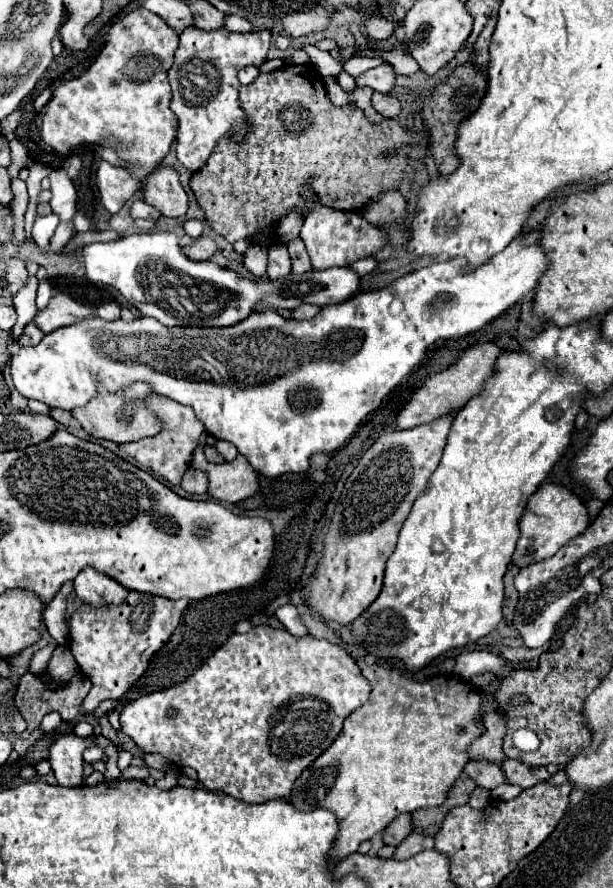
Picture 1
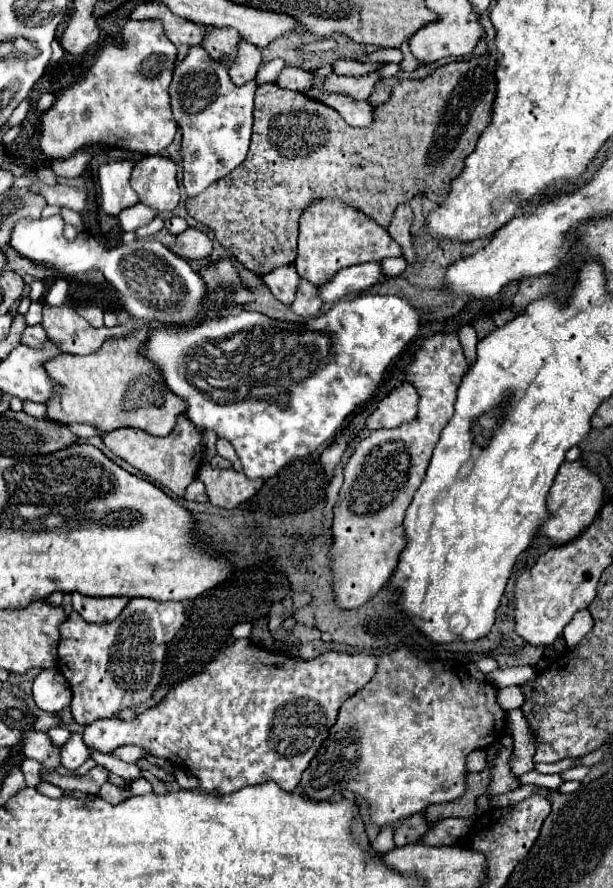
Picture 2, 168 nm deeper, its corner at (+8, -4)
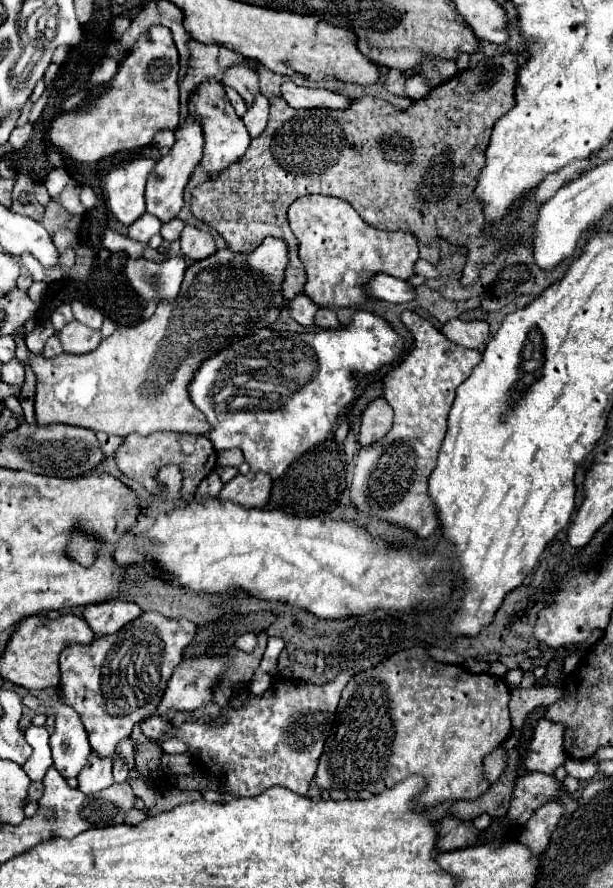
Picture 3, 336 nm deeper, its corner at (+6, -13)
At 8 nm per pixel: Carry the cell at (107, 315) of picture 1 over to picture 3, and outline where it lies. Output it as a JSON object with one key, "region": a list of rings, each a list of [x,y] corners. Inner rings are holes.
{"region":[[[73,303],[71,305],[73,307],[73,315],[75,315],[75,319],[79,321],[79,323],[83,323],[83,325],[87,325],[87,327],[91,327],[91,329],[101,329],[101,323],[103,323],[103,315],[101,315],[101,311],[97,311],[97,309],[93,309],[93,307],[87,307],[87,305],[83,305],[83,303]]]}

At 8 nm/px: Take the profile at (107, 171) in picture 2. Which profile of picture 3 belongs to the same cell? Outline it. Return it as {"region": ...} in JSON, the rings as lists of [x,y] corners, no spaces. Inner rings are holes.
{"region":[[[135,159],[125,167],[115,167],[105,175],[109,209],[117,221],[131,225],[145,213],[145,179],[155,167],[153,159]]]}

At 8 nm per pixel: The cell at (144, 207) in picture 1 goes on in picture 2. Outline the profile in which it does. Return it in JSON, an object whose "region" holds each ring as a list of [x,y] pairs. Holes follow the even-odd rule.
{"region":[[[135,204],[131,208],[125,208],[119,214],[119,220],[121,220],[121,228],[125,232],[135,232],[137,228],[149,224],[155,216],[157,216],[157,210],[151,210],[149,206],[143,206],[143,204]]]}

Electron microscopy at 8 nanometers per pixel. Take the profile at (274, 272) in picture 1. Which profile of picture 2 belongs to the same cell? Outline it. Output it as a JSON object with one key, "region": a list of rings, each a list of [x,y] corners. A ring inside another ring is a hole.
{"region":[[[293,264],[273,270],[271,274],[263,276],[263,280],[265,280],[265,284],[269,286],[269,290],[275,294],[275,298],[279,302],[283,302],[285,306],[291,306],[291,302],[295,300],[299,282],[301,282],[301,278],[295,272],[295,266]]]}

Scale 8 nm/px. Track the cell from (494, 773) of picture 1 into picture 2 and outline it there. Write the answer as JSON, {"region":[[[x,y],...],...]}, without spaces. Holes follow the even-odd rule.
{"region":[[[503,736],[499,740],[499,744],[503,746],[503,750],[495,758],[495,766],[491,770],[491,788],[489,788],[489,792],[493,796],[499,796],[499,794],[505,794],[509,790],[519,788],[519,778],[515,774],[511,774],[511,766],[509,766],[509,758],[511,758],[511,750],[513,750],[513,738]]]}

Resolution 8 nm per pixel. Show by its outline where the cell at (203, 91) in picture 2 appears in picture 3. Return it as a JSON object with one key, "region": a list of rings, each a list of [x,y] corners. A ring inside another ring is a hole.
{"region":[[[215,79],[205,81],[189,93],[189,113],[203,127],[205,145],[203,145],[201,167],[205,173],[215,177],[215,175],[223,173],[225,169],[229,169],[233,163],[237,163],[245,155],[245,151],[251,145],[251,135],[247,133],[243,119],[237,117],[233,105],[225,93],[225,87],[219,81],[215,81]]]}

